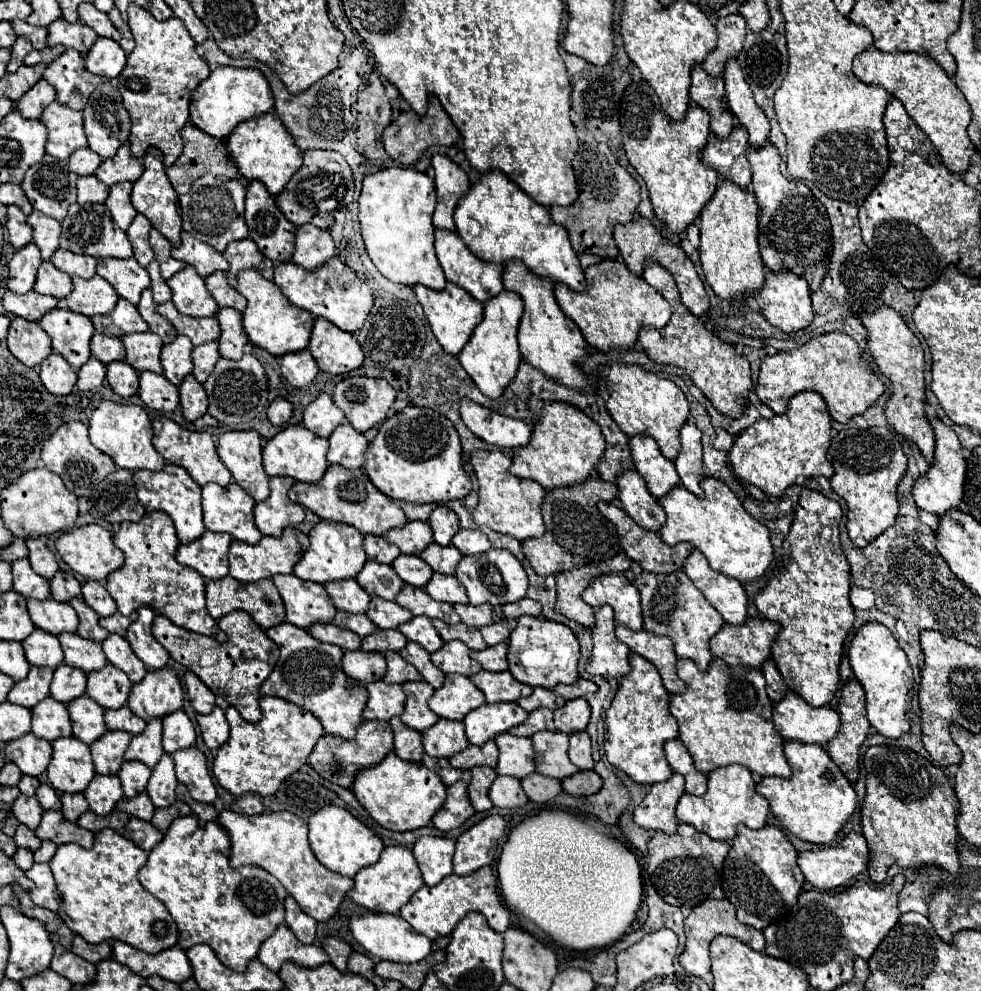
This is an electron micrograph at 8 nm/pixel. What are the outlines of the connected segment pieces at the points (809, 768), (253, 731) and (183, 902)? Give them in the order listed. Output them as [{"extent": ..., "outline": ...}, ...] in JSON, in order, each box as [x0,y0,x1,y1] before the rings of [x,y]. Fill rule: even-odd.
[{"extent":[757,743,857,845],"outline":[[[783,743],[783,753],[793,775],[789,779],[763,777],[757,785],[757,793],[769,801],[773,815],[795,837],[817,845],[829,845],[853,815],[857,795],[845,775],[835,767],[825,747],[817,743]]]},{"extent":[213,697,323,797],"outline":[[[261,697],[261,711],[263,719],[259,723],[247,723],[237,709],[227,709],[231,735],[227,743],[219,747],[213,761],[213,775],[217,777],[219,785],[235,797],[245,793],[257,793],[263,797],[275,795],[281,781],[307,763],[317,739],[323,735],[323,727],[315,715],[285,699]]]},{"extent":[139,815,287,971],"outline":[[[195,815],[175,819],[163,841],[149,851],[147,863],[139,871],[139,881],[151,895],[165,903],[171,917],[175,919],[179,929],[177,945],[189,949],[197,943],[205,943],[215,951],[217,959],[233,971],[245,971],[247,963],[257,957],[261,943],[283,923],[283,901],[287,897],[285,887],[261,867],[229,867],[229,835],[225,835],[225,831],[221,831],[215,821],[199,827]]]}]

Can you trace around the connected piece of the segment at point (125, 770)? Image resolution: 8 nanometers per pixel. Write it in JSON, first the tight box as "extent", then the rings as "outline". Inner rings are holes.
{"extent":[117,761,151,797],"outline":[[[125,761],[121,771],[117,773],[117,777],[121,779],[121,787],[123,787],[125,797],[135,797],[135,795],[143,793],[147,787],[149,775],[151,775],[149,767],[143,767],[137,761]]]}

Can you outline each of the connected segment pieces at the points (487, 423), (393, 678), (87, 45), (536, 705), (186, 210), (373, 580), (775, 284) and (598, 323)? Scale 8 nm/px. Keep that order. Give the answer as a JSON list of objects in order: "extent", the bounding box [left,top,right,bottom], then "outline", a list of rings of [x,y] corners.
[{"extent":[459,397,531,449],"outline":[[[467,397],[461,399],[459,411],[467,429],[491,445],[517,449],[525,447],[525,443],[529,443],[531,439],[531,429],[521,419],[513,419],[487,407],[481,407],[479,403]]]},{"extent":[383,651,421,683],"outline":[[[387,651],[387,673],[383,677],[385,683],[407,683],[407,681],[421,681],[419,671],[407,663],[397,651]]]},{"extent":[47,19,97,55],"outline":[[[57,19],[47,27],[47,31],[49,31],[47,35],[49,47],[65,45],[65,47],[77,49],[81,55],[85,55],[91,49],[91,43],[97,39],[97,33],[91,31],[91,27],[87,27],[81,21],[67,23],[65,19]]]},{"extent":[517,687,565,711],"outline":[[[535,687],[533,693],[529,697],[523,697],[517,701],[519,707],[523,707],[525,711],[535,711],[535,709],[541,709],[541,707],[547,707],[551,711],[559,709],[565,705],[565,699],[561,699],[559,695],[555,695],[551,689],[543,689],[543,687]]]},{"extent":[179,175,247,253],"outline":[[[201,175],[189,193],[179,195],[179,209],[183,217],[183,231],[193,235],[197,241],[209,243],[219,253],[225,251],[227,243],[247,237],[247,225],[243,219],[245,209],[245,185],[237,179],[221,179],[217,175]]]},{"extent":[355,561,403,601],"outline":[[[367,561],[361,573],[355,577],[355,581],[369,593],[377,595],[387,601],[395,601],[399,591],[403,589],[403,581],[399,575],[393,571],[391,565],[383,565],[377,561]]]},{"extent":[753,271,813,333],"outline":[[[767,271],[763,289],[753,297],[767,321],[785,333],[805,329],[813,319],[809,285],[797,275],[773,275],[773,271]]]},{"extent":[555,259,671,351],"outline":[[[605,259],[585,269],[585,291],[573,291],[565,283],[555,283],[555,297],[563,313],[581,329],[589,345],[609,351],[611,347],[633,347],[641,327],[665,327],[671,317],[671,307],[663,295],[645,283],[643,277],[627,271],[623,261]]]}]

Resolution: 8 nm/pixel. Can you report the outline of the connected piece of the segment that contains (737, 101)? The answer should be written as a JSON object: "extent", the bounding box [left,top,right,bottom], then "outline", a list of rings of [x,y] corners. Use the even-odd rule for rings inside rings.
{"extent":[723,59,769,147],"outline":[[[729,59],[729,63],[725,63],[723,81],[725,81],[727,105],[733,111],[733,115],[739,119],[739,123],[747,129],[749,145],[763,147],[769,135],[769,121],[765,113],[757,107],[737,59]]]}

